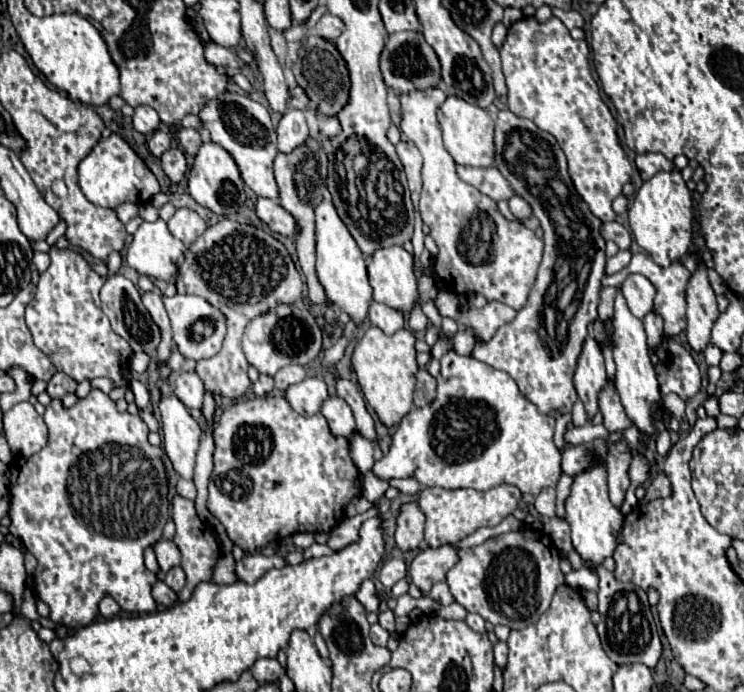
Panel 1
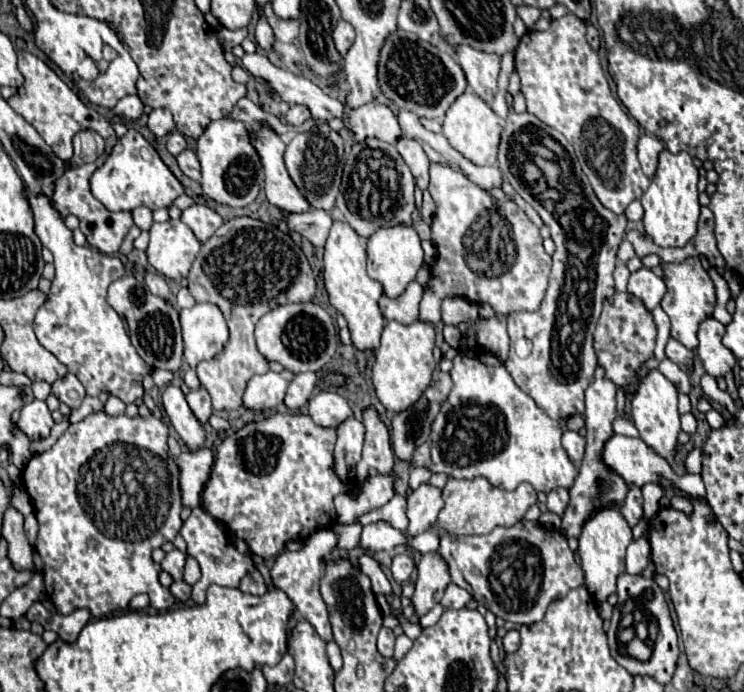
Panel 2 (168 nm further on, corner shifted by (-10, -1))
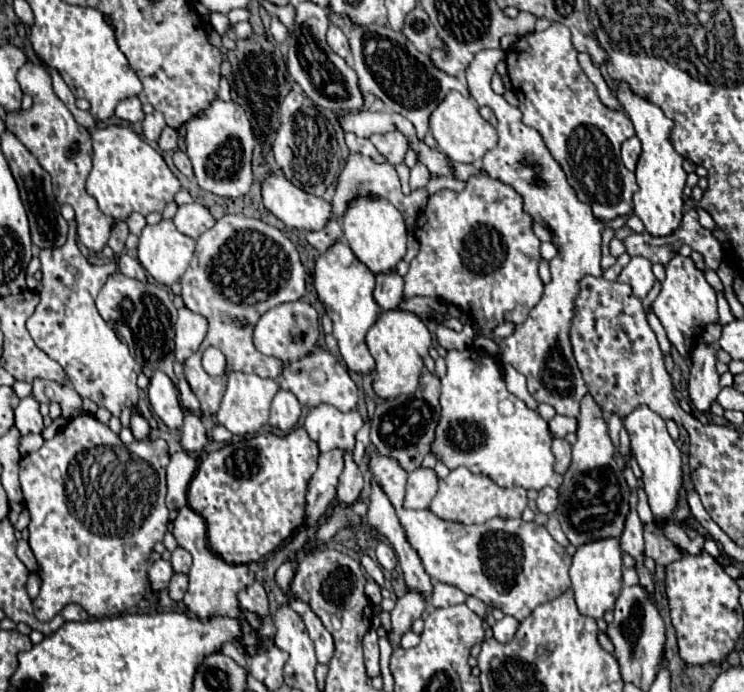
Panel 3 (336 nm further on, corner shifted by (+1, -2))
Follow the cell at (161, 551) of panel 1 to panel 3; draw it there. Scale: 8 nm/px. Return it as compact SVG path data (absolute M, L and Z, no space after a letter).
M159 559L159 561L151 563L151 567L149 567L149 581L151 581L151 589L153 591L167 589L171 577L173 577L173 567L171 567L169 561Z

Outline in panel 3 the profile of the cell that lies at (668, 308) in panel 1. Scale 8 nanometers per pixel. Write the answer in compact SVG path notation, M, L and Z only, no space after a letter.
M675 255L669 265L665 267L667 277L661 283L661 293L657 295L655 303L653 303L653 313L659 317L661 325L667 331L667 337L671 341L673 347L677 347L677 351L683 357L691 355L691 349L695 345L697 335L709 325L709 323L717 323L719 315L717 315L717 301L715 301L715 289L705 281L703 271L699 271L693 263L691 257L683 257L683 255Z

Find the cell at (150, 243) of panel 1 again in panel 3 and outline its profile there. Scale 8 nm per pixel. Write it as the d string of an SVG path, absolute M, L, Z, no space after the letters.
M161 221L157 225L145 225L141 237L139 237L139 263L147 269L147 273L161 285L173 285L175 281L181 279L185 269L189 267L189 259L193 257L195 251L195 241L189 239L187 235L179 233L173 221Z

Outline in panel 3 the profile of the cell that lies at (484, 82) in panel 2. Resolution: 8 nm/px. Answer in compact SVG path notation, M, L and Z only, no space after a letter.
M487 49L477 53L477 59L473 59L465 69L469 95L475 97L477 105L489 105L499 121L499 145L483 157L483 169L489 173L489 177L513 187L523 197L523 207L533 217L533 221L547 225L553 235L553 245L557 247L557 257L551 259L551 281L545 285L541 301L533 307L527 321L515 325L515 331L507 339L499 341L499 359L513 365L527 377L527 389L537 403L547 403L559 415L563 411L563 415L573 417L573 413L579 411L581 397L587 393L569 341L571 319L575 315L575 297L579 295L579 281L587 275L601 277L601 235L605 229L621 229L625 225L625 217L611 221L595 217L591 207L583 203L575 189L567 183L561 165L549 153L539 131L527 127L521 121L521 111L509 105L501 95L493 93L491 77L495 73L495 65L503 59L503 49Z

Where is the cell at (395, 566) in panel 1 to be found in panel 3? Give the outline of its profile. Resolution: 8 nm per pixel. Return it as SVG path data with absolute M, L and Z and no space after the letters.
M377 543L377 561L385 571L393 571L397 567L397 555L387 543Z

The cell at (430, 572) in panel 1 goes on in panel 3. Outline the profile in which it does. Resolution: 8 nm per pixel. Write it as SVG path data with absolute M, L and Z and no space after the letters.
M407 591L403 597L397 599L395 609L391 611L391 627L393 629L389 633L389 641L393 647L397 647L401 635L411 629L411 623L423 615L425 607L427 607L427 597L423 593Z

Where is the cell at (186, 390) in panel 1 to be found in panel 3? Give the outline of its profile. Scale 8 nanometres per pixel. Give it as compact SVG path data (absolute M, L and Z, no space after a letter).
M191 411L185 415L185 423L181 429L181 443L183 443L183 449L189 453L201 453L207 445L205 427L201 419Z

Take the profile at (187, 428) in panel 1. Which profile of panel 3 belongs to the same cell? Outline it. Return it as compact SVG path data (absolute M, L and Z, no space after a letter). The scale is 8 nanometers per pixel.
M155 371L149 381L149 401L155 415L159 415L159 419L169 429L183 427L183 409L179 405L179 391L163 371Z

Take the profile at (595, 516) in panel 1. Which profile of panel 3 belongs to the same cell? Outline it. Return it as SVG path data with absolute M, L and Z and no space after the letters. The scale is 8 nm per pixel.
M615 537L597 539L597 541L591 541L591 543L577 547L577 551L573 555L571 569L569 569L569 577L571 577L573 591L575 591L577 607L583 615L599 619L599 617L603 617L605 611L613 609L613 603L617 599L617 591L621 589L621 571L623 571L621 547L619 547L619 541Z

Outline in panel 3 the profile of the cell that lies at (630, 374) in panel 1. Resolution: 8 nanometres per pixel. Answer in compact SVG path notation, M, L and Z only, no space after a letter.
M639 405L633 409L625 419L623 425L631 437L631 447L635 453L635 459L643 471L643 489L649 497L649 505L659 521L665 521L671 517L677 505L679 487L681 487L681 451L673 443L671 435L667 433L665 419L651 411L647 405Z

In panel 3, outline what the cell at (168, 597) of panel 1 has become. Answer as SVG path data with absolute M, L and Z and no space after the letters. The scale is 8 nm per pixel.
M175 573L173 579L169 581L169 597L173 601L181 601L183 595L187 591L187 575L181 575L181 573Z

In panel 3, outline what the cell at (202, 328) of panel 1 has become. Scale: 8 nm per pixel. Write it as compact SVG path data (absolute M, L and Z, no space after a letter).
M187 307L179 309L179 317L175 323L175 357L179 363L185 363L189 355L193 355L207 335L209 323L203 315L189 311Z

